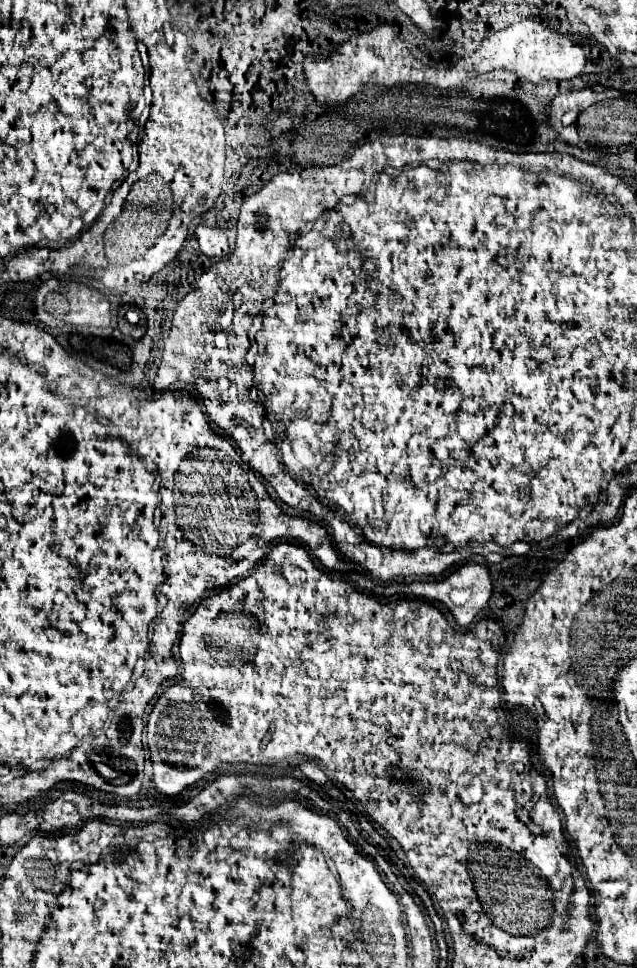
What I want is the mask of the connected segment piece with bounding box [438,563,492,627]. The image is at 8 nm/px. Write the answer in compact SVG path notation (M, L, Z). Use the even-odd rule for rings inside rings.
M468 563L460 567L454 575L438 581L438 601L442 601L456 617L458 625L468 627L478 611L488 603L492 595L492 579L488 575L488 569L478 563ZM452 589L464 589L470 593L470 599L464 605L456 605L450 599Z

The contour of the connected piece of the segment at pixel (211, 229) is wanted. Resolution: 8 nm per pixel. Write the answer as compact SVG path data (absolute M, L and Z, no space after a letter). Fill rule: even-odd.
M198 225L196 231L190 227L190 235L188 235L186 245L192 251L202 251L202 255L213 260L225 257L230 250L228 235L222 233L214 225Z

